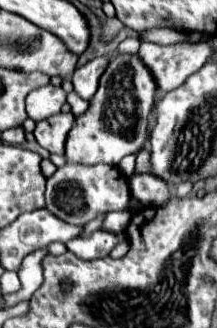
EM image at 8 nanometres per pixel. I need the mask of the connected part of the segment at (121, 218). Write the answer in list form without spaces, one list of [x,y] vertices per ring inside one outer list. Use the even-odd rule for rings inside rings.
[[[114,211],[114,213],[108,213],[106,219],[104,219],[104,225],[102,229],[106,231],[112,231],[112,233],[122,233],[130,221],[130,211]]]

